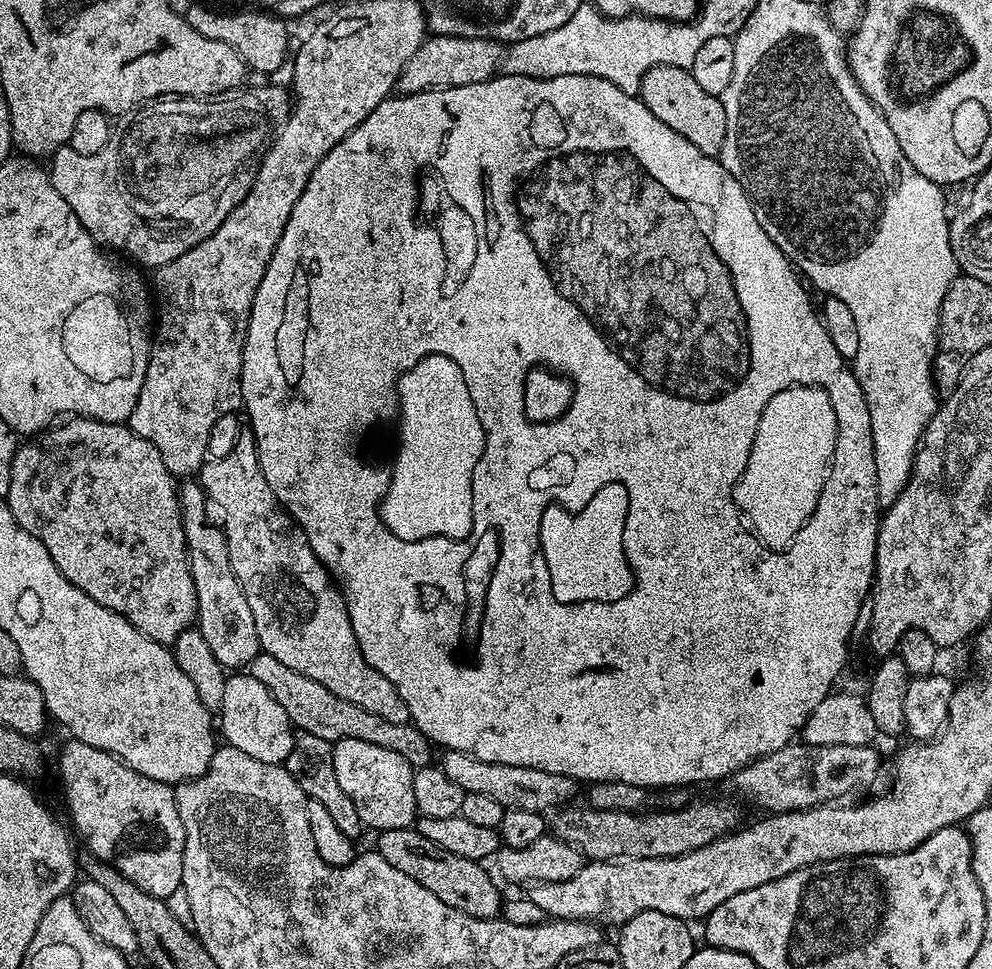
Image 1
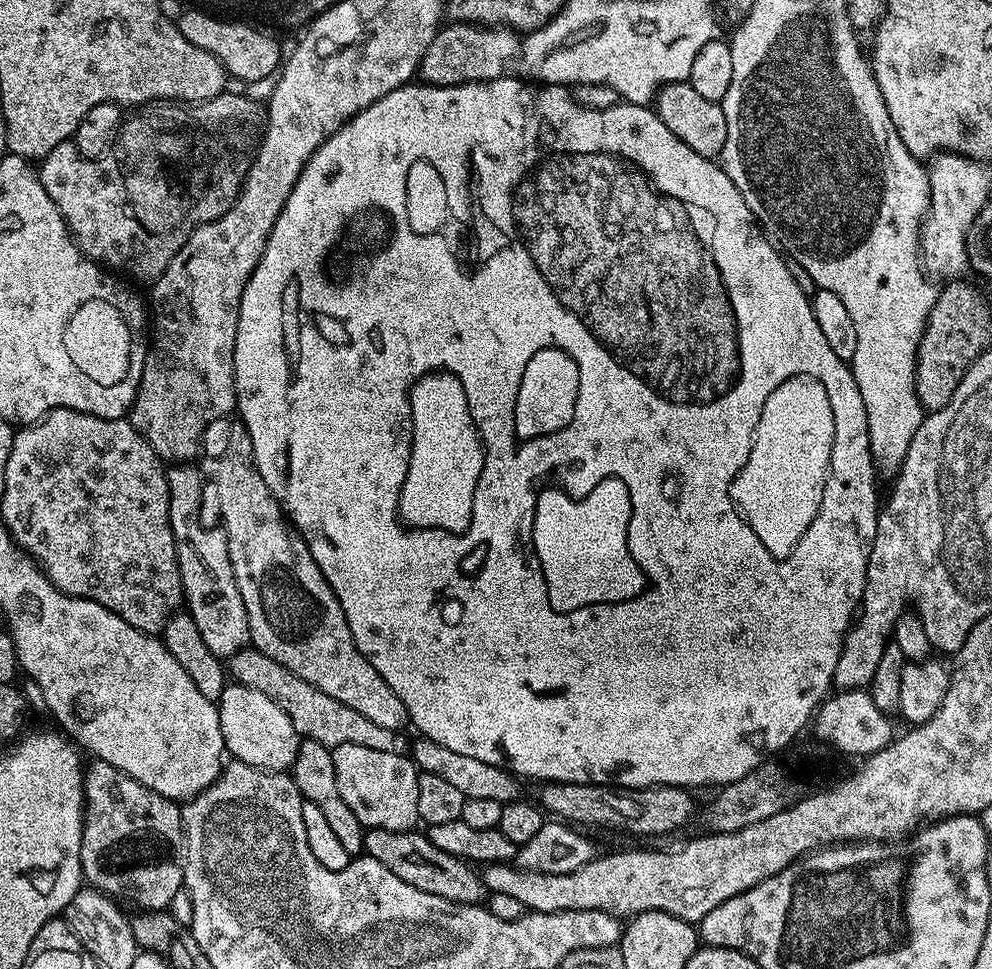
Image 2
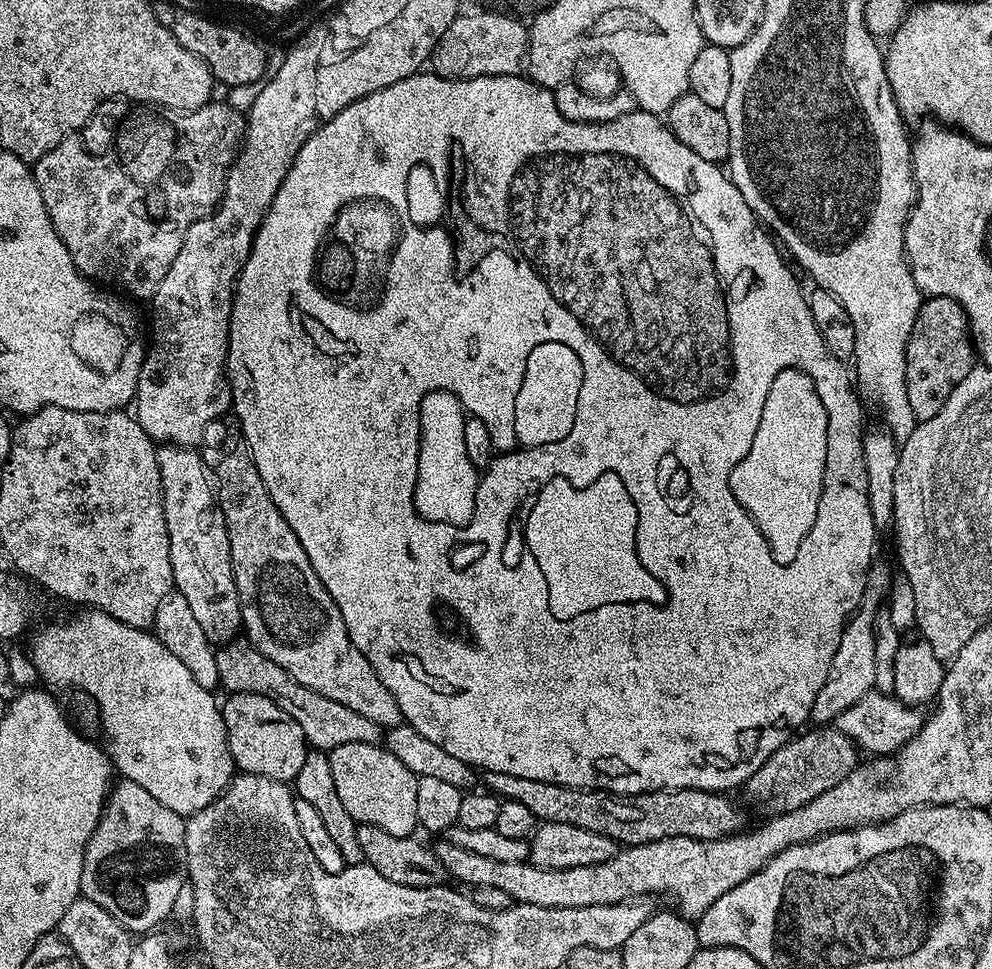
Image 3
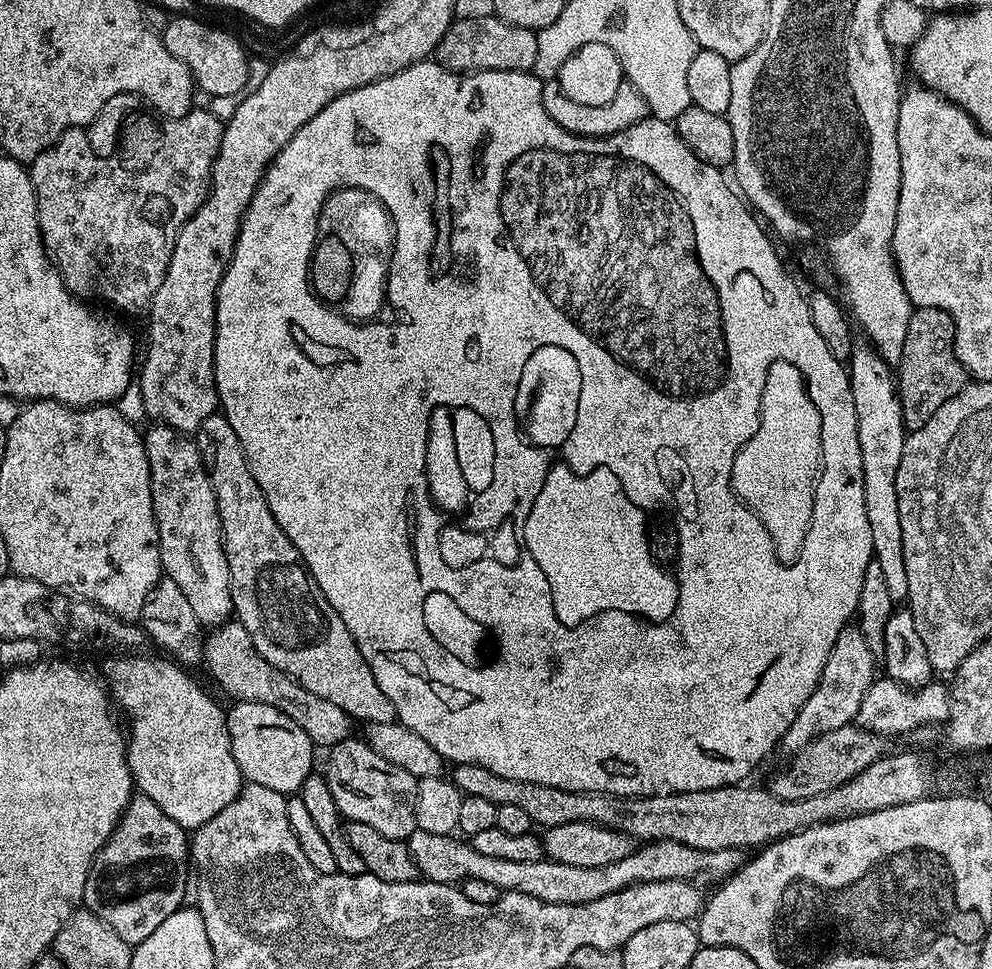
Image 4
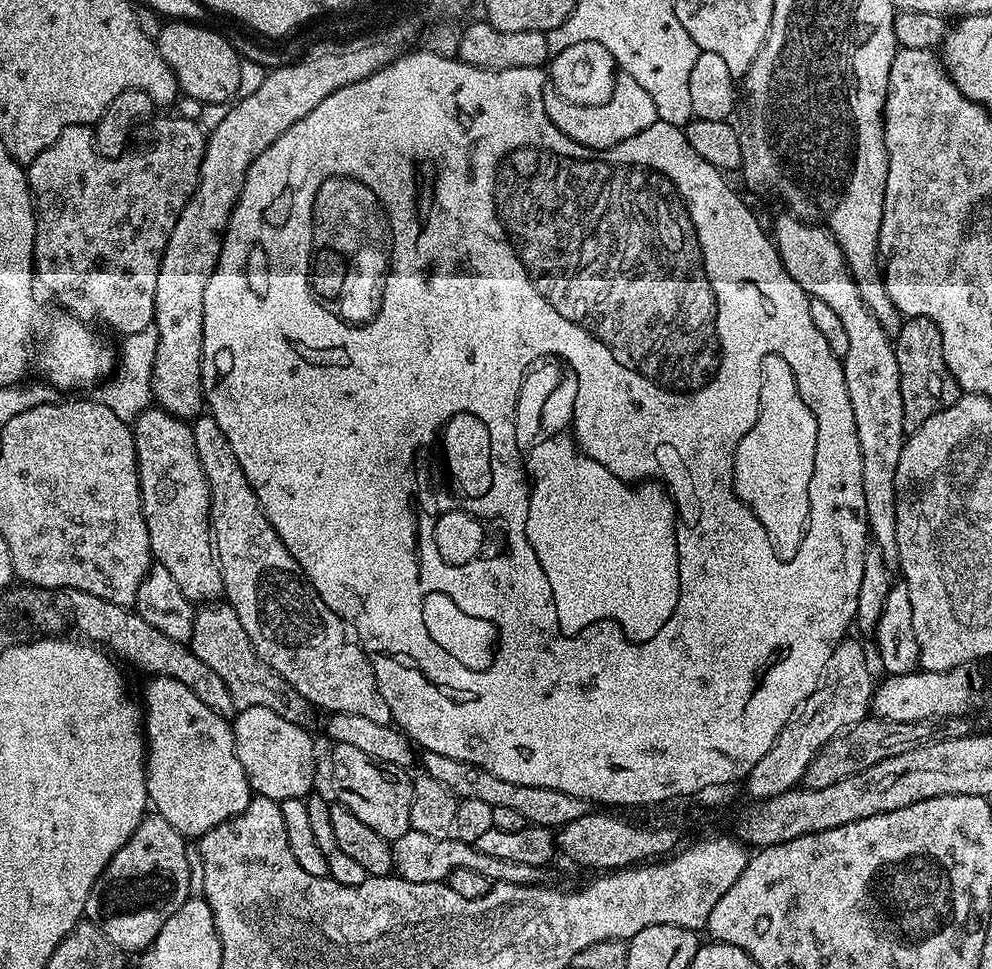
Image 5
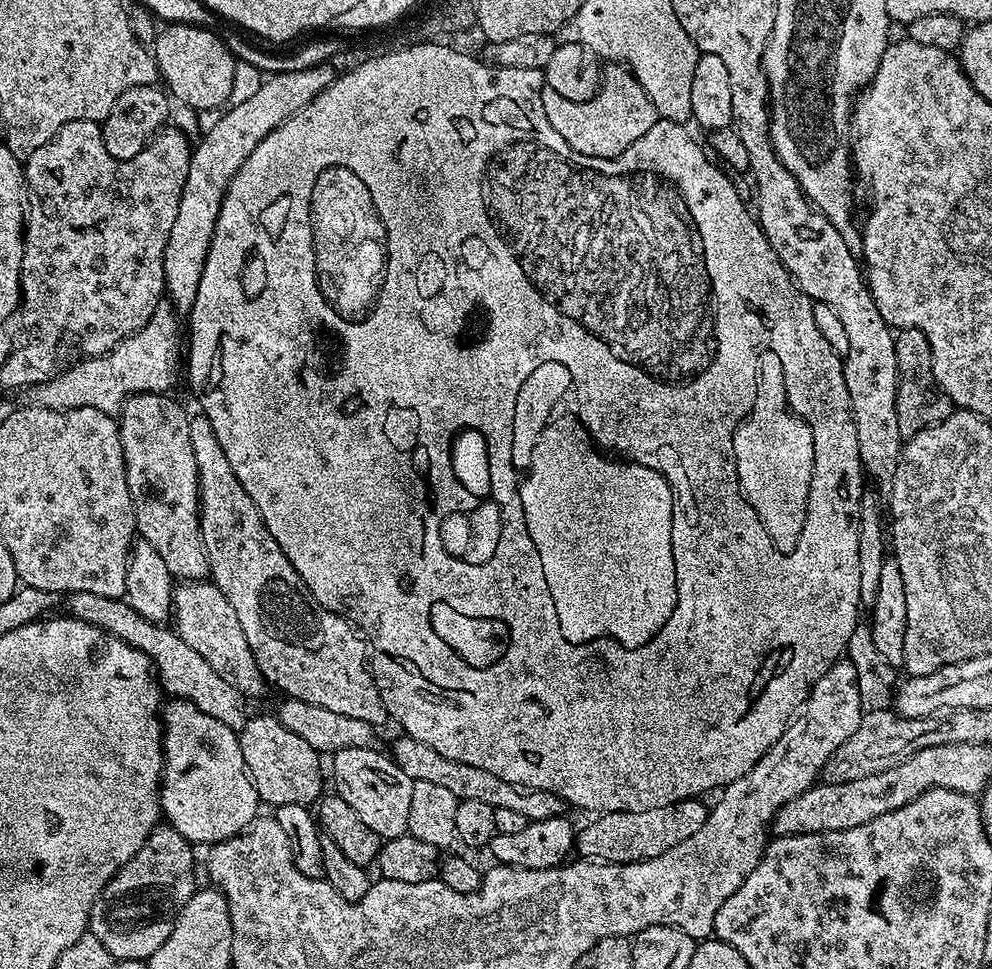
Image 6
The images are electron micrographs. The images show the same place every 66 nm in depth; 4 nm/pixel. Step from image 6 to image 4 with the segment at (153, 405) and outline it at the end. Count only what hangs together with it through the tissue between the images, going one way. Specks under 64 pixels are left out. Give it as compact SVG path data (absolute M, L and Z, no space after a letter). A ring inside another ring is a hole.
M153 423L149 432L143 433L146 446L146 458L150 462L150 490L154 518L158 522L158 542L160 543L160 561L164 567L163 575L182 586L182 594L194 610L194 618L204 625L205 629L215 630L228 623L233 615L232 583L230 566L224 553L224 539L220 529L220 515L216 501L216 487L212 484L206 460L200 457L200 448L191 435L174 430L165 424Z

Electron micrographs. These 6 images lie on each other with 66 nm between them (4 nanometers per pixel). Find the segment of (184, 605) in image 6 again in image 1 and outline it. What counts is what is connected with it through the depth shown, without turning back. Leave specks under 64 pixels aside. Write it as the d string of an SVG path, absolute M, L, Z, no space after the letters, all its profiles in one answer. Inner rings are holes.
M260 651L246 669L248 675L258 678L270 694L286 710L293 729L315 734L317 738L326 738L333 742L342 738L358 738L362 742L370 742L373 746L383 746L385 750L394 750L394 754L402 754L413 769L427 768L433 763L434 745L417 730L416 725L409 722L386 722L386 718L378 718L370 710L362 710L362 706L354 706L354 702L346 702L346 698L338 698L338 694L330 694L322 682L314 682L314 678L306 678L306 674L298 674L298 670L290 670L278 658Z

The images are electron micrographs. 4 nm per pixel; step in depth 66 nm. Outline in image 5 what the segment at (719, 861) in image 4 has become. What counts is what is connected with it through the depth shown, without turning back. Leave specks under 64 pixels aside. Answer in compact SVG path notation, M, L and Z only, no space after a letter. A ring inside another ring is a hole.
M409 828L402 838L391 841L392 867L395 875L406 882L422 882L423 884L439 884L447 881L454 870L462 870L466 866L469 870L482 870L486 878L493 882L506 884L535 884L546 874L544 868L525 866L522 862L505 862L502 858L490 858L490 854L482 854L473 845L457 840L452 836L446 838L430 838L430 834L422 834L422 830Z

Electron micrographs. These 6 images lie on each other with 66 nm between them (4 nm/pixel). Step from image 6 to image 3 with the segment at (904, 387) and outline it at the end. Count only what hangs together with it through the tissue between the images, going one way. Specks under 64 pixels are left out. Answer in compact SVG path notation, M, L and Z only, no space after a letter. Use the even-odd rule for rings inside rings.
M945 296L927 297L920 305L914 318L914 330L910 330L910 338L906 342L906 398L910 398L910 410L914 412L917 422L934 418L934 414L946 406L946 398L954 394L954 386L958 386L958 382L970 374L973 360L974 345L964 308Z

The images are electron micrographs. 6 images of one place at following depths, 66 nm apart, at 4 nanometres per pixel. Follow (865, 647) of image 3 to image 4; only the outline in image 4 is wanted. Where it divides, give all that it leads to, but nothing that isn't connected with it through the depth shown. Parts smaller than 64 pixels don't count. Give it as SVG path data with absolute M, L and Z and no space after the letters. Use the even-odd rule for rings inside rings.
M859 627L844 628L834 642L834 650L830 650L830 658L826 658L820 684L812 691L810 698L794 718L790 730L786 730L782 741L783 747L788 747L789 753L795 754L806 747L815 736L821 736L830 730L838 730L844 724L853 723L862 698L866 698L866 690L870 690L873 684L872 667L874 661Z

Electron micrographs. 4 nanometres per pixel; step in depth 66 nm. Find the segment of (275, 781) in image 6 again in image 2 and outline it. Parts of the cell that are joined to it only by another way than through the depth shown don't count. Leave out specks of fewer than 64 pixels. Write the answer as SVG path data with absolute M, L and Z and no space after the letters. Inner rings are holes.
M235 682L225 683L218 701L220 725L225 753L233 760L246 762L246 766L261 768L267 772L288 772L298 754L301 736L294 730L294 722L278 706L278 702L266 698L259 690Z

